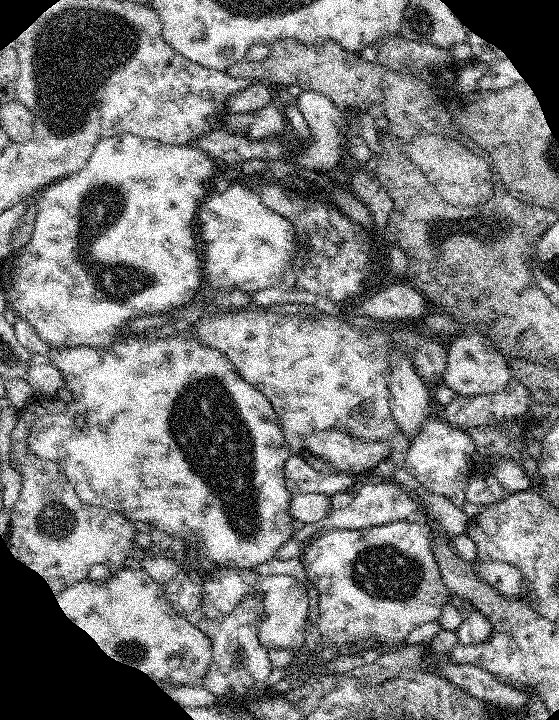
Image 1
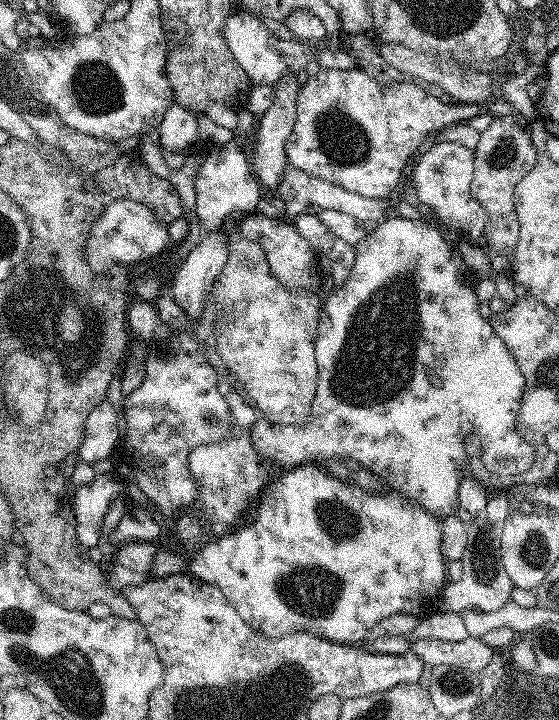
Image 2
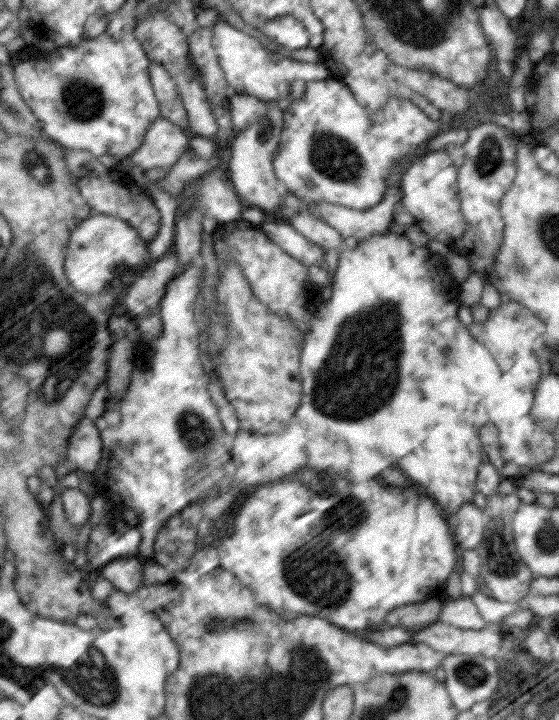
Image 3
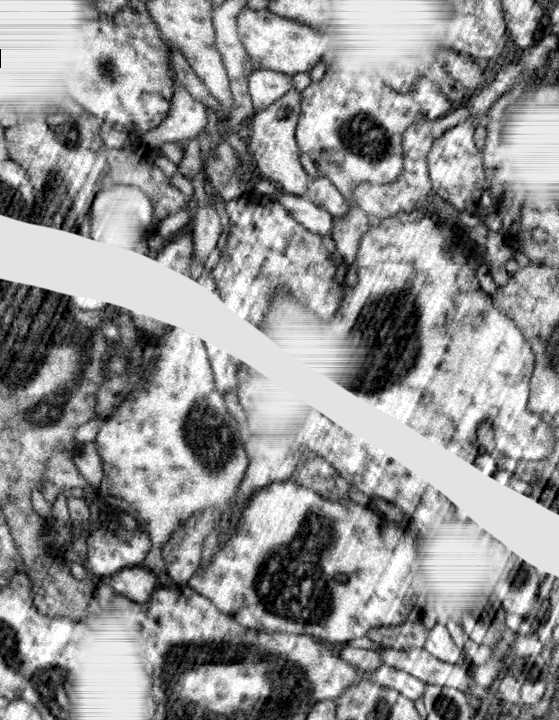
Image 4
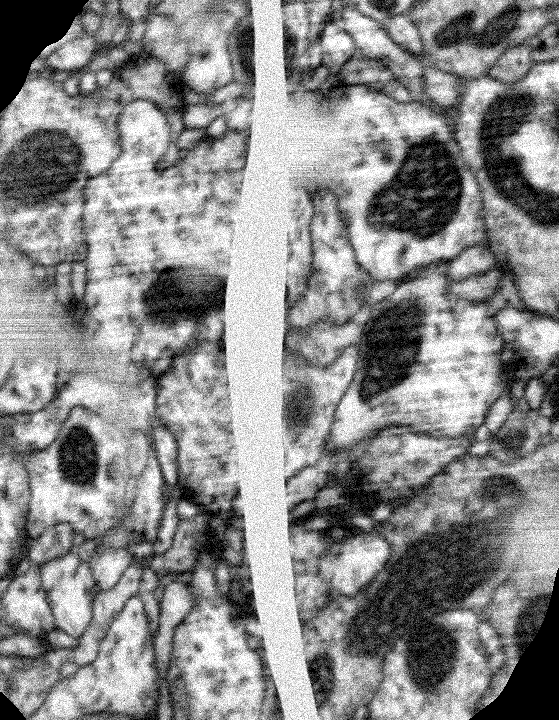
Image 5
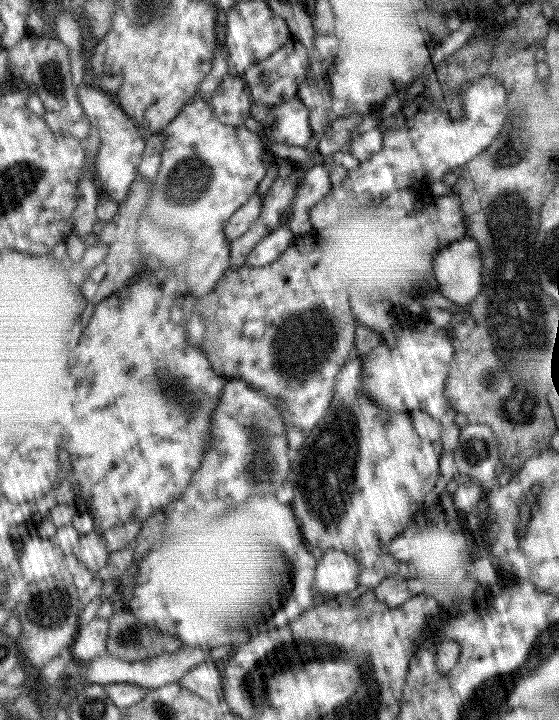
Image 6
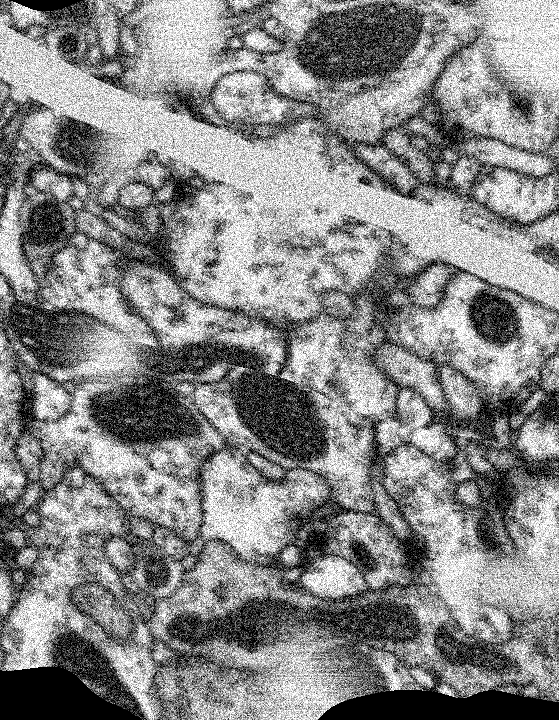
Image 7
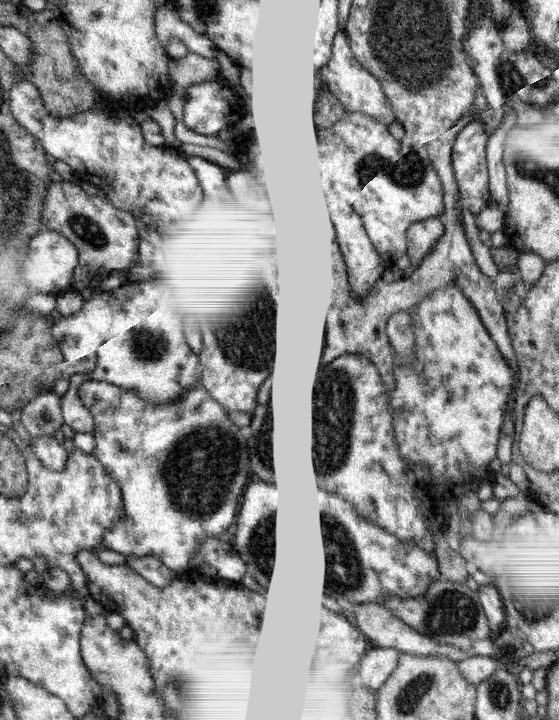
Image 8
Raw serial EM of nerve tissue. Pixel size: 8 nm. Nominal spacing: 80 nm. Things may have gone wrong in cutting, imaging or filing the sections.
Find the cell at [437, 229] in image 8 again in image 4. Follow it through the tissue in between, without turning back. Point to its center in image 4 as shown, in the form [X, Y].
[409, 194]

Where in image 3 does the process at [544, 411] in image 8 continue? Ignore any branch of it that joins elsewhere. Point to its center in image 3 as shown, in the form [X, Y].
[392, 380]

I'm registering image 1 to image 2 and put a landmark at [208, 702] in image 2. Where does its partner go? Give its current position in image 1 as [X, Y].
[112, 53]

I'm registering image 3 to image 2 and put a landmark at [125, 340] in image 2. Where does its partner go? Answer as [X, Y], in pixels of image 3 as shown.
[110, 351]

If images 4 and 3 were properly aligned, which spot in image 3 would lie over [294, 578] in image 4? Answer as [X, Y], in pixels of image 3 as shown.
[313, 559]

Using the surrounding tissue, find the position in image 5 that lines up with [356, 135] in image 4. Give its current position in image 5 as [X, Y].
[84, 470]

